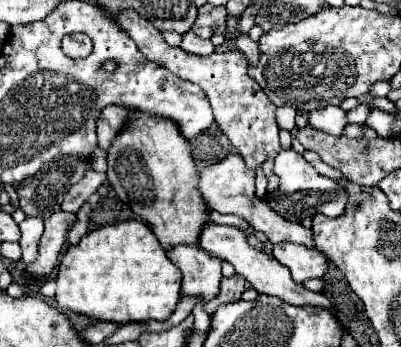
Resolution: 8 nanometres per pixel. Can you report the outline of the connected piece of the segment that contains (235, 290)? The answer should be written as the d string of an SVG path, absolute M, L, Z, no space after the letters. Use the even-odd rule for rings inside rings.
M232 276L232 278L222 278L222 284L220 284L220 294L218 298L214 298L214 302L208 302L206 304L206 312L208 314L214 314L214 310L222 304L222 302L238 302L242 292L248 290L250 284L240 276Z

